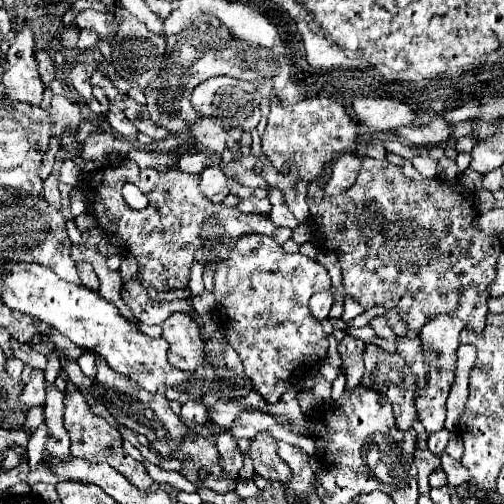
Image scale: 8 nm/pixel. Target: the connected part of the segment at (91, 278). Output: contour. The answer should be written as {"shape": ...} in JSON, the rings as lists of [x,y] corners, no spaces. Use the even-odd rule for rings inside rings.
{"shape":[[[77,263],[77,271],[79,271],[79,277],[81,277],[83,285],[87,285],[91,291],[99,289],[99,279],[97,279],[91,263]]]}

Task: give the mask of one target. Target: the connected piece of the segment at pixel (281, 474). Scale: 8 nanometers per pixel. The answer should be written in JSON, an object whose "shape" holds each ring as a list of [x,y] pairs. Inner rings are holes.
{"shape":[[[269,433],[255,435],[249,453],[253,457],[253,467],[261,477],[281,483],[291,481],[291,467],[275,453],[275,439]]]}

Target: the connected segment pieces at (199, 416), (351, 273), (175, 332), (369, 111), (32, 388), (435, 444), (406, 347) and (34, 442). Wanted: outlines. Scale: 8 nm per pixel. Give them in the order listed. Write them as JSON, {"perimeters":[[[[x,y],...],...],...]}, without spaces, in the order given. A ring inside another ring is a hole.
{"perimeters":[[[[185,403],[181,407],[181,413],[179,413],[181,419],[187,419],[187,421],[193,421],[193,423],[199,423],[203,425],[205,421],[209,421],[209,415],[207,415],[207,409],[203,403]]],[[[363,157],[359,177],[353,187],[339,195],[325,195],[319,203],[307,199],[311,219],[315,223],[315,237],[325,249],[337,253],[343,273],[343,289],[365,309],[373,305],[393,307],[407,321],[409,329],[419,331],[427,319],[449,313],[459,317],[465,327],[483,331],[487,315],[487,285],[495,279],[495,261],[499,257],[501,239],[485,235],[477,227],[477,211],[473,193],[461,181],[415,181],[403,175],[401,167],[389,161]]],[[[173,313],[163,323],[163,337],[169,343],[167,357],[171,367],[193,373],[207,363],[201,329],[189,315]]],[[[355,95],[353,111],[357,113],[359,121],[371,127],[373,131],[395,131],[401,125],[411,125],[415,121],[415,113],[395,99],[385,97],[363,97]]],[[[33,368],[29,381],[25,385],[25,390],[19,397],[20,403],[27,407],[44,405],[46,398],[44,372],[38,368]]],[[[441,429],[437,433],[431,433],[429,435],[429,451],[435,455],[435,457],[441,457],[441,453],[445,451],[447,447],[447,441],[449,441],[451,432],[447,429]]],[[[403,335],[403,337],[397,337],[395,343],[397,343],[397,351],[403,355],[403,359],[411,367],[411,371],[417,375],[417,387],[423,389],[425,387],[425,359],[423,359],[423,349],[421,349],[419,337]]],[[[40,425],[29,437],[27,445],[29,468],[36,468],[40,462],[48,438],[46,425]]]]}

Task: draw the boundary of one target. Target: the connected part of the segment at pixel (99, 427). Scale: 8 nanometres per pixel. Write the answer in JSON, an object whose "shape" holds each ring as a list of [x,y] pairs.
{"shape":[[[73,391],[73,393],[65,395],[65,427],[71,437],[71,455],[75,455],[79,459],[87,459],[89,463],[109,463],[119,473],[129,473],[129,481],[141,489],[147,489],[153,483],[153,479],[149,477],[145,467],[123,451],[123,447],[121,447],[123,439],[121,439],[119,431],[113,429],[105,419],[97,417],[91,411],[91,407],[87,405],[81,391]]]}

